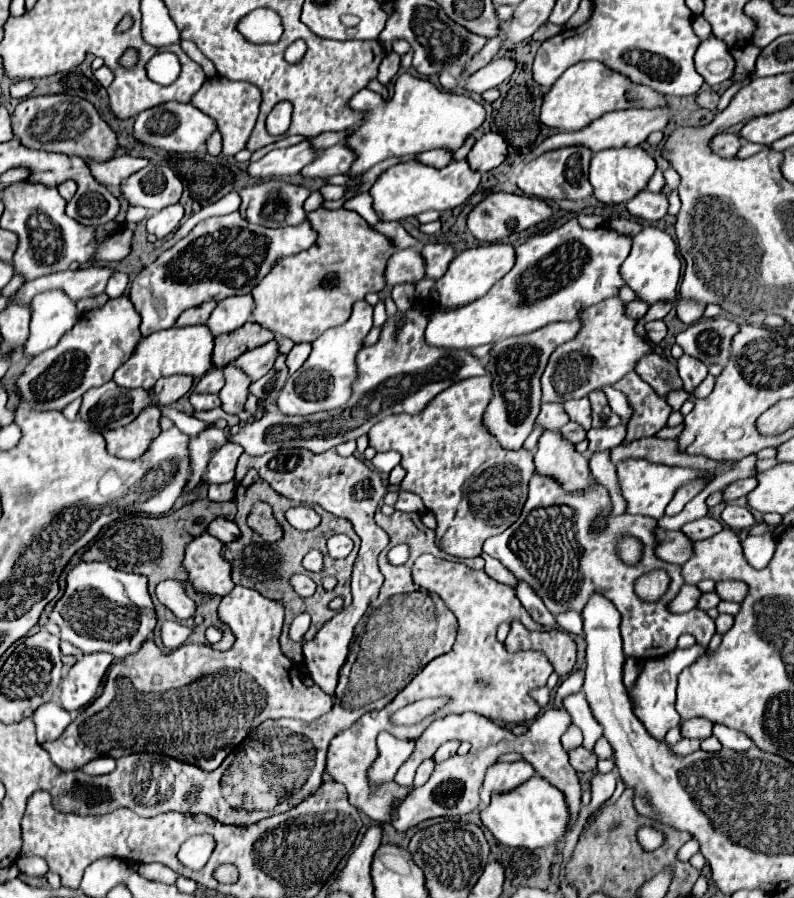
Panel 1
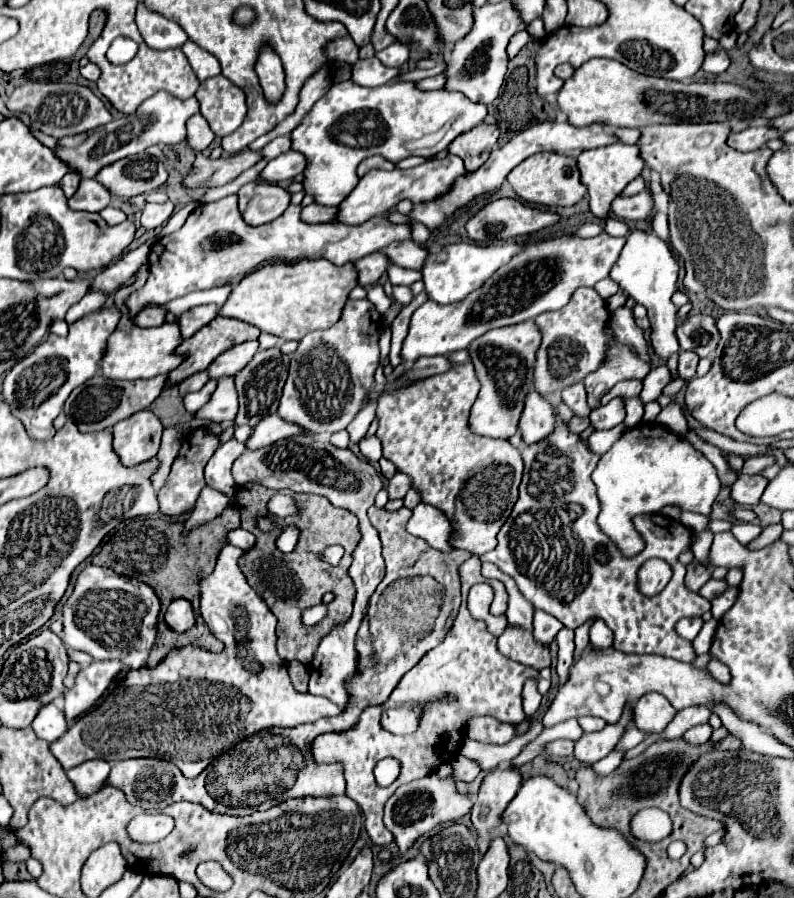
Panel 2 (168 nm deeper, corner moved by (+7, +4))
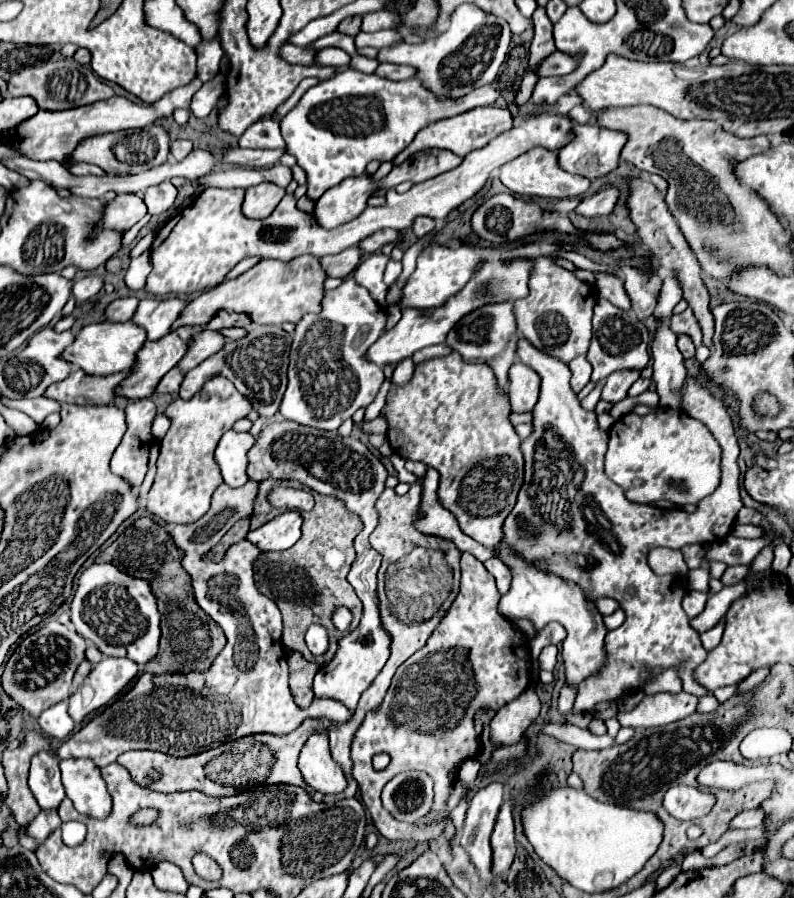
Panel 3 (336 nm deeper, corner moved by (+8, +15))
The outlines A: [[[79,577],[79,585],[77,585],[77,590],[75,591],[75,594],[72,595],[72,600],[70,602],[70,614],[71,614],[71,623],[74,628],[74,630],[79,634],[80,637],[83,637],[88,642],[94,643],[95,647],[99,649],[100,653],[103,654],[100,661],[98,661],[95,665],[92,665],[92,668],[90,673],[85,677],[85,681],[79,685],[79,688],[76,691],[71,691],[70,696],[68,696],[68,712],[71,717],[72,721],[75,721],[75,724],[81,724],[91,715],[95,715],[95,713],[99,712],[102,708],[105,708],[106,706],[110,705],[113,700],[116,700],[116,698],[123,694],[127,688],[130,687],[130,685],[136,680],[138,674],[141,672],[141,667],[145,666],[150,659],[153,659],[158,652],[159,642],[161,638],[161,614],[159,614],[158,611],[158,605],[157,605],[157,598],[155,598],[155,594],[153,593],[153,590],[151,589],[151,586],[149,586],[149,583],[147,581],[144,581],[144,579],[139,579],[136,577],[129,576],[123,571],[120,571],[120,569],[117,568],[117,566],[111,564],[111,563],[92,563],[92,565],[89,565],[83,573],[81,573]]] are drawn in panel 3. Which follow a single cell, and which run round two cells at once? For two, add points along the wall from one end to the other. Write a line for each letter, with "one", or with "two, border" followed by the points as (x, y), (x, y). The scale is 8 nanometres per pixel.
A: two, border (103, 655), (130, 658), (140, 667)

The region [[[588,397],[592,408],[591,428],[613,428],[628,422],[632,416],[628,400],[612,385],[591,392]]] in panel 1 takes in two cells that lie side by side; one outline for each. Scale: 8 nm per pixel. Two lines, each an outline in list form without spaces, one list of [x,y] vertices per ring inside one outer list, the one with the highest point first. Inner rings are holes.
[[[605,385],[602,387],[602,391],[607,397],[608,404],[611,405],[611,409],[621,416],[621,419],[624,423],[628,422],[628,419],[632,416],[632,410],[630,410],[628,400],[623,395],[623,393],[615,388],[612,385]]]
[[[602,389],[589,393],[588,397],[592,408],[591,428],[613,428],[624,423],[621,416],[611,409]]]

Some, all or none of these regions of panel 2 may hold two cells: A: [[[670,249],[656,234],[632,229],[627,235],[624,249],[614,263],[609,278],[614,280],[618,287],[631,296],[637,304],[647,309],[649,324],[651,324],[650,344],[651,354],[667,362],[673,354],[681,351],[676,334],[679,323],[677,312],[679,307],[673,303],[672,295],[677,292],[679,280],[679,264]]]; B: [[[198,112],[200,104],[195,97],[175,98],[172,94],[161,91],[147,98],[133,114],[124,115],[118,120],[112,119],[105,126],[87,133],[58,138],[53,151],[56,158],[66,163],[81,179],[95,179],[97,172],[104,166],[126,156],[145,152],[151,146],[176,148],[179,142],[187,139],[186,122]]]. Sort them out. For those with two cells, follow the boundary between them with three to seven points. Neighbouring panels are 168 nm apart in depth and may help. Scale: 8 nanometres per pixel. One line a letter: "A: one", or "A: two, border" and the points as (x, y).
A: one
B: one

